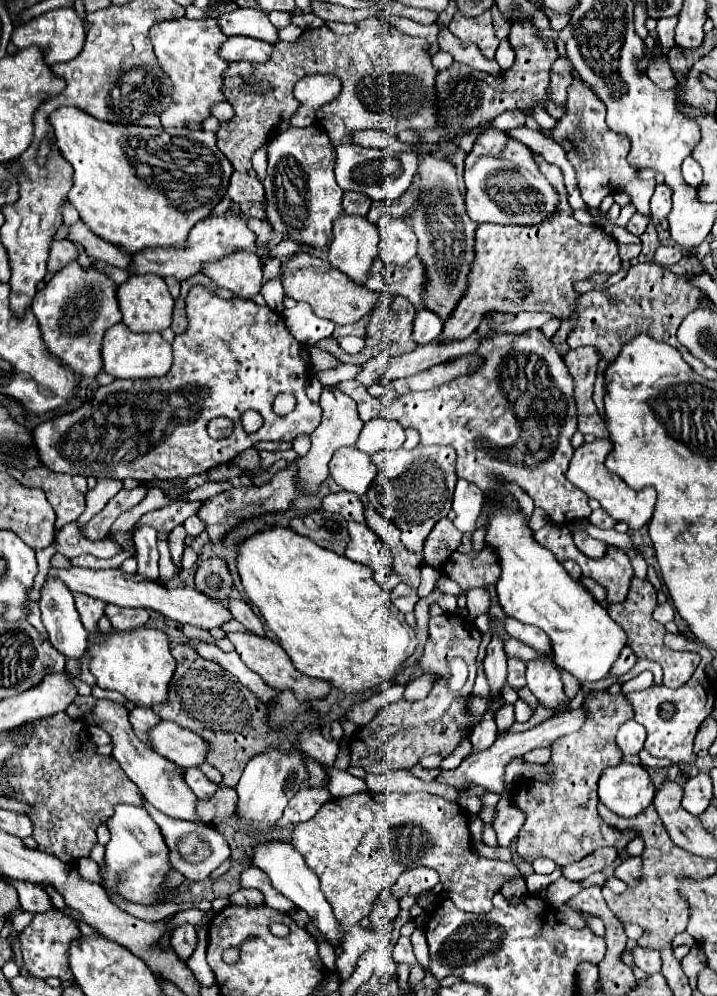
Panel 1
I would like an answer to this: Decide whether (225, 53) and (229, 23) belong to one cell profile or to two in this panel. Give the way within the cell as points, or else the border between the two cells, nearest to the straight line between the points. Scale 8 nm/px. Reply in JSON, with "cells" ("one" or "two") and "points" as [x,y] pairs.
{"cells":"two","points":[[227,37],[251,37],[255,40],[260,40],[273,46]]}

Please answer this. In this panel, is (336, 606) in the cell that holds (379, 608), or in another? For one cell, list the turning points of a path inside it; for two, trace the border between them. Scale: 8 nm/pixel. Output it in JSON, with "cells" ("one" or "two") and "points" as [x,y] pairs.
{"cells":"one","points":[[375,618],[359,624]]}

